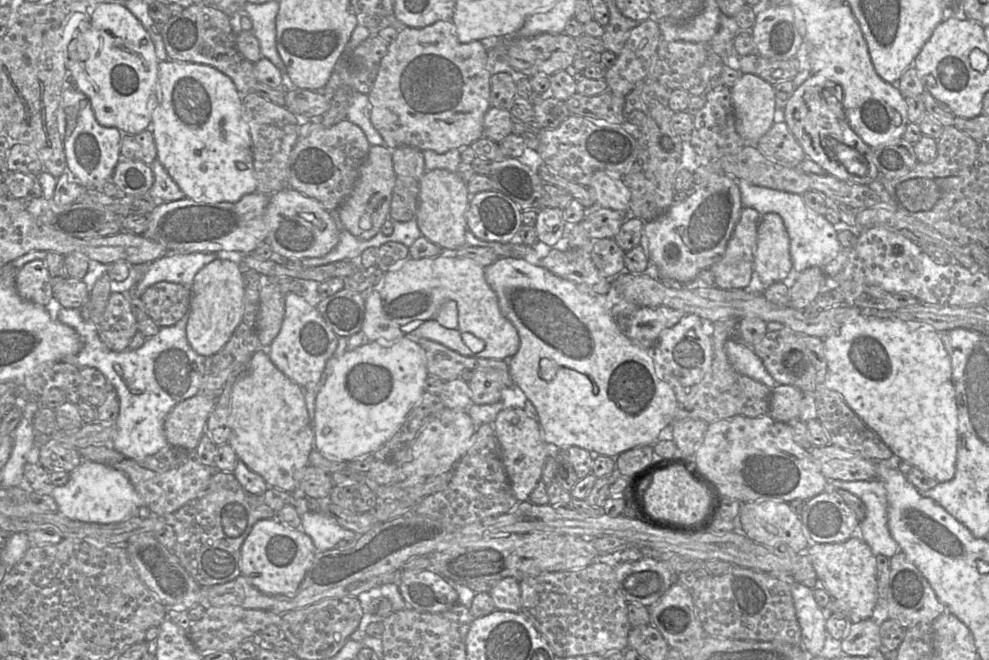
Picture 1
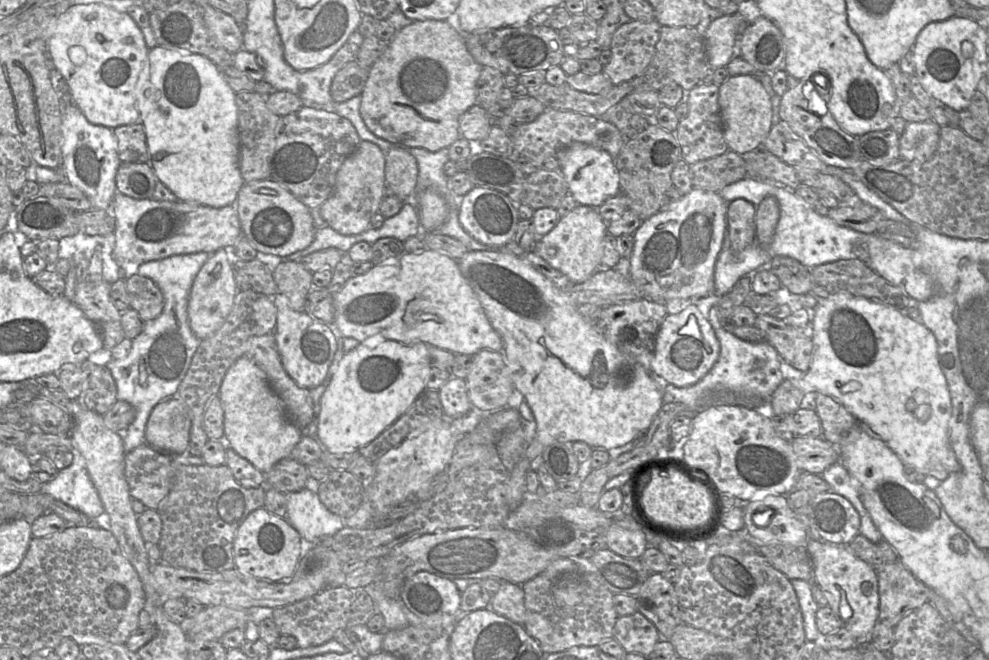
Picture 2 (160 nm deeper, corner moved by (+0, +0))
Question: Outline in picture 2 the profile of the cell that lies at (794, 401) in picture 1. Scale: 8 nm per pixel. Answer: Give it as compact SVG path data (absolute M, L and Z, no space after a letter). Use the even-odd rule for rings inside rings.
M836 293L817 299L809 328L813 344L810 368L800 377L783 380L768 401L768 412L772 416L789 415L800 409L806 394L829 395L840 402L858 424L866 424L877 434L903 464L939 481L959 471L960 465L949 439L951 397L939 365L938 346L933 333L920 320L907 317L905 312L866 298ZM921 404L930 407L930 415L926 420L915 417L916 408Z

